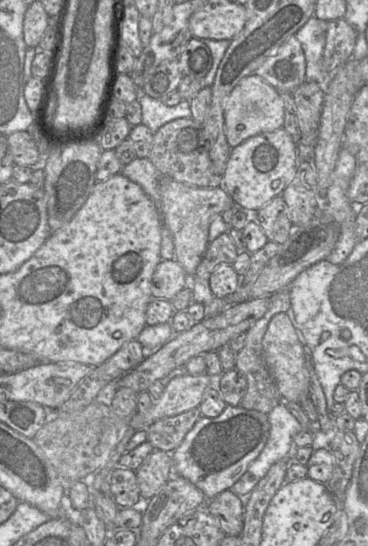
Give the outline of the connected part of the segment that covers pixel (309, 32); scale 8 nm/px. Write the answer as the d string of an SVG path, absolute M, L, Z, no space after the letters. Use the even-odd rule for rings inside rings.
M312 16L296 33L295 37L301 44L306 61L305 81L315 82L319 86L326 86L332 74L326 73L322 66L323 49L326 40L328 21Z

